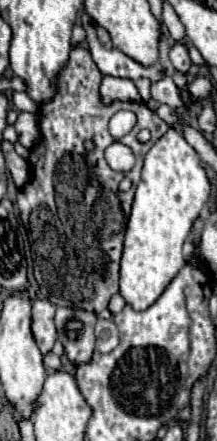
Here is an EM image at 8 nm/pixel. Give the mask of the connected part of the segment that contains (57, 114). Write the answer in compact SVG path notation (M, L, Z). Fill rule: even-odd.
M74 47L70 51L70 59L68 59L66 67L60 71L58 93L54 95L54 99L46 101L38 109L38 117L42 117L42 121L40 121L42 137L30 149L30 159L28 159L30 161L30 177L28 177L26 185L18 191L18 197L16 197L16 205L20 211L22 223L28 231L28 239L30 239L30 247L32 247L32 261L34 261L34 277L40 285L40 293L56 307L74 307L74 309L86 309L92 313L100 313L102 309L106 309L110 297L114 293L118 293L118 269L120 269L122 241L124 241L126 221L130 215L128 203L132 203L132 199L134 199L134 187L140 181L144 155L168 131L168 125L144 103L114 101L110 105L104 105L100 99L100 81L102 81L102 73L98 71L96 63L92 61L90 51L82 49L82 47ZM120 109L134 111L138 117L138 123L134 125L134 129L128 135L124 135L122 139L118 139L120 143L128 145L136 155L136 165L130 173L116 173L104 161L104 149L116 141L108 133L108 119ZM144 127L148 127L152 131L152 137L148 143L138 143L136 135ZM86 139L92 139L96 143L96 151L88 153L84 149ZM126 175L132 181L132 189L128 193L120 193L118 183Z

